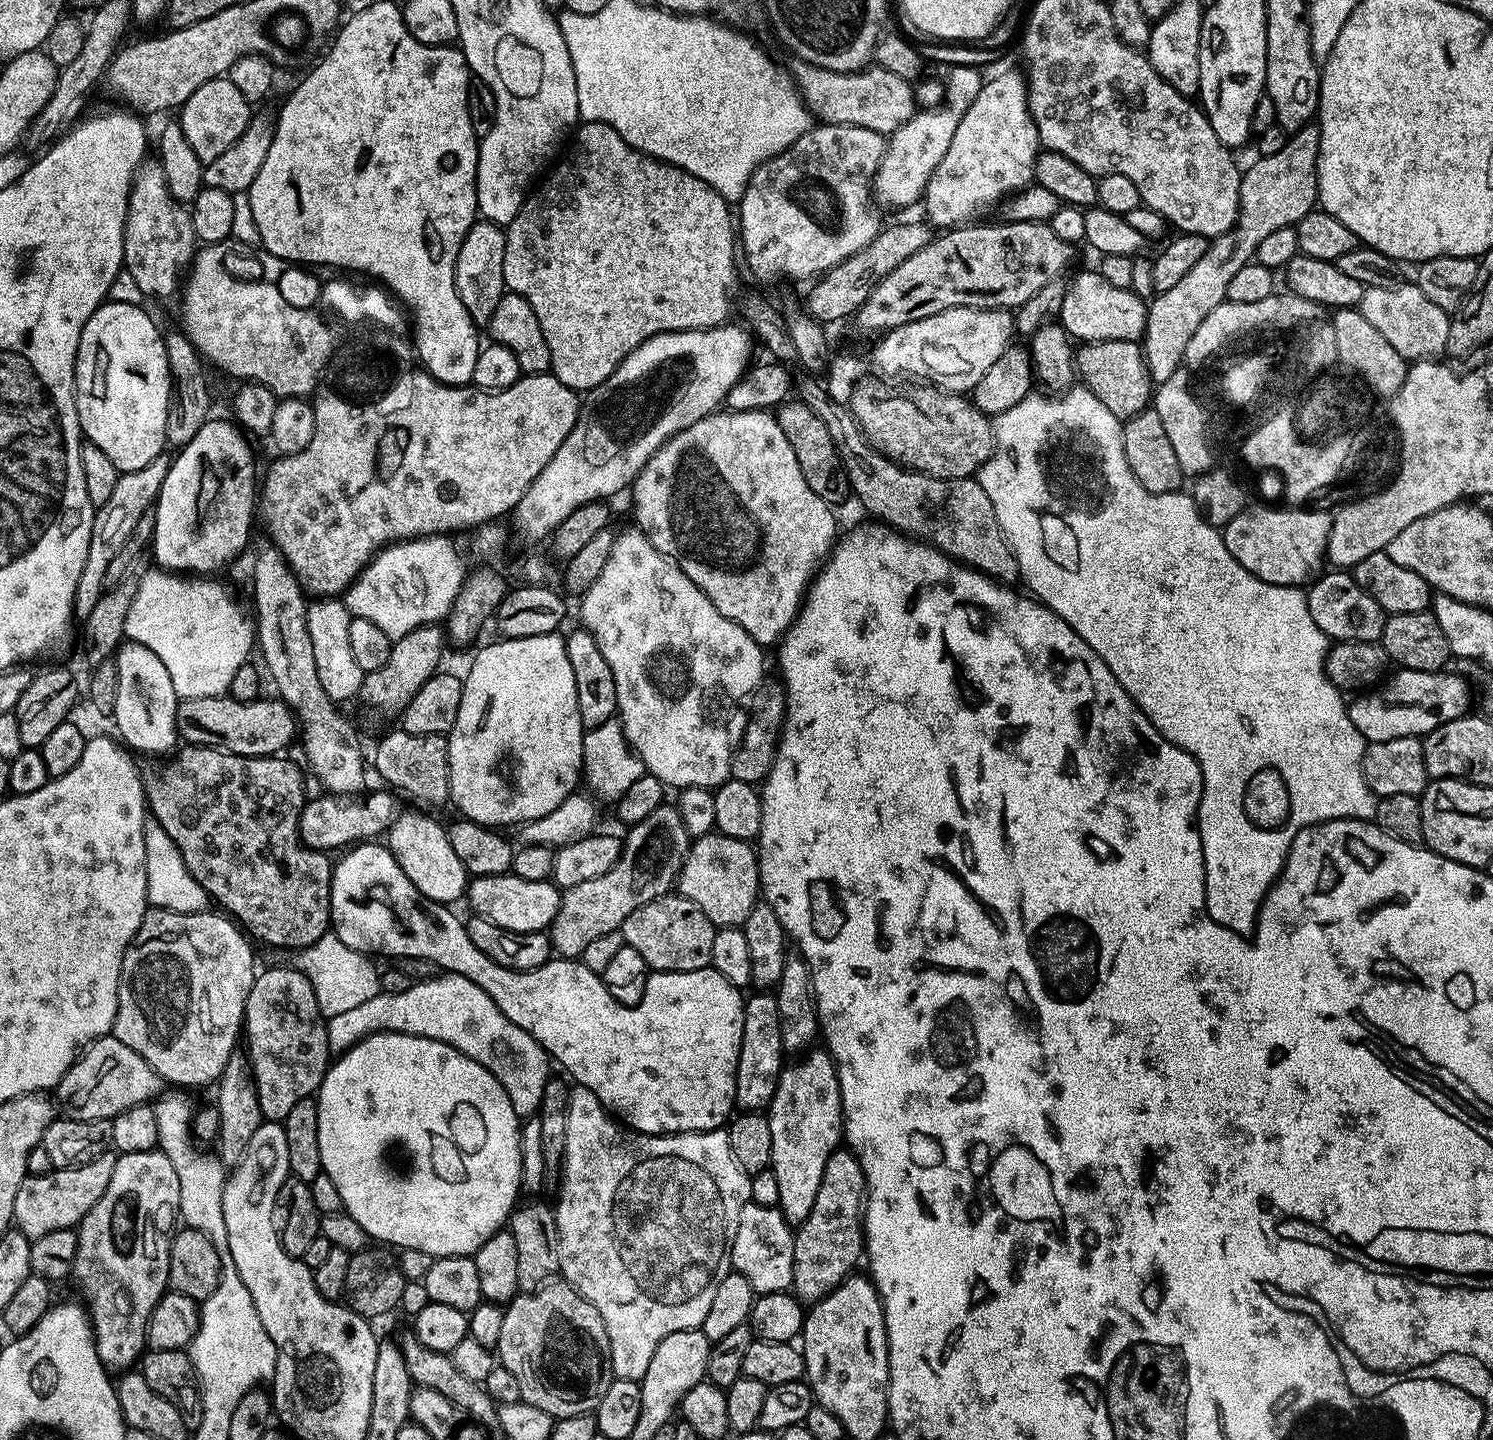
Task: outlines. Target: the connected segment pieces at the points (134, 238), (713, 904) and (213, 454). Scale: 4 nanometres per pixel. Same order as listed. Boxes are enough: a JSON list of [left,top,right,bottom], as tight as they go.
[[123,159,197,296],[678,834,761,928],[150,418,258,574]]

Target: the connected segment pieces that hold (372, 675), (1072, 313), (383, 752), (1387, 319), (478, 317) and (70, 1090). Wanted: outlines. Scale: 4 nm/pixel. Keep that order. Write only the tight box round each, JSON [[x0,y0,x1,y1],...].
[[359,624,446,713],[1058,270,1148,342],[376,730,450,805],[1358,282,1452,361],[456,222,506,326],[54,1034,161,1120]]

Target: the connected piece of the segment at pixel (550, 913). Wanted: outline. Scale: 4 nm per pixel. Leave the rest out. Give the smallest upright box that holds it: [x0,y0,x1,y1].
[466,874,562,932]

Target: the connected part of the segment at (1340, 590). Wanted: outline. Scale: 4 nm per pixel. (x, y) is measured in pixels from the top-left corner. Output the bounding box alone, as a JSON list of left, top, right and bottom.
[1307,570,1386,641]

